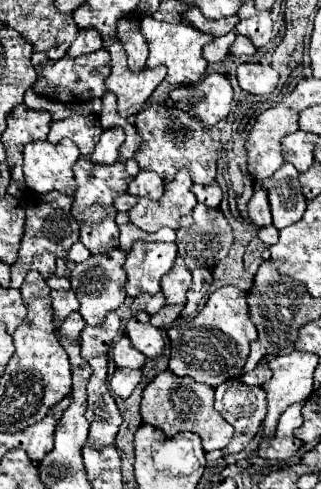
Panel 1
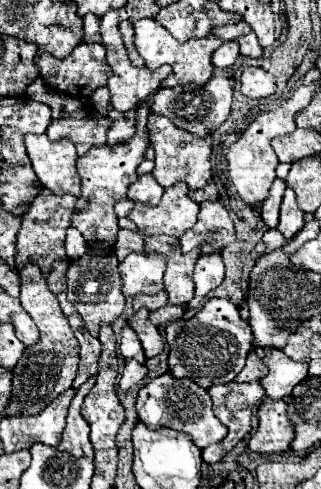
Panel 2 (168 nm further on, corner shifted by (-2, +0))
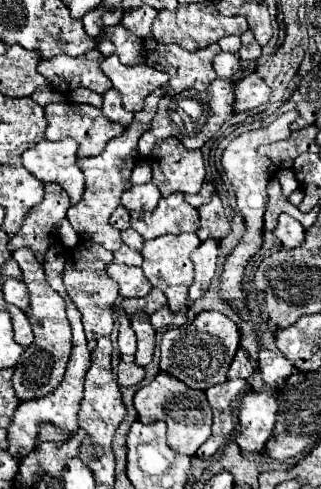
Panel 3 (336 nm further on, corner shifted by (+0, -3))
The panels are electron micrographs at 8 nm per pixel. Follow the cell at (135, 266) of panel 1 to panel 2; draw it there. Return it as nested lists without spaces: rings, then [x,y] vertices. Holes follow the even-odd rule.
[[[130,253],[120,263],[120,275],[122,275],[122,293],[124,295],[156,295],[162,291],[162,275],[166,269],[164,255],[160,253]]]

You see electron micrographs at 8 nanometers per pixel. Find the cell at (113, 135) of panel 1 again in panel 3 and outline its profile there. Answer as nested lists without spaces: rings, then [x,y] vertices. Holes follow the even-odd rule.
[[[110,88],[108,92],[102,94],[102,98],[104,98],[104,102],[102,102],[102,112],[104,112],[104,116],[106,116],[108,120],[112,120],[112,122],[120,122],[120,124],[128,126],[134,114],[128,112],[128,110],[124,110],[120,94],[118,94],[114,88]]]

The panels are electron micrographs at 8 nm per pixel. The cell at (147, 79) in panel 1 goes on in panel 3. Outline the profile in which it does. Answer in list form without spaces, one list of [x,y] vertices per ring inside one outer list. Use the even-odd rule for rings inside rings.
[[[116,54],[104,58],[100,68],[112,80],[112,86],[122,96],[124,108],[130,112],[140,112],[140,108],[144,108],[146,96],[152,94],[156,88],[168,84],[168,76],[164,72],[146,64],[124,66],[120,64]]]

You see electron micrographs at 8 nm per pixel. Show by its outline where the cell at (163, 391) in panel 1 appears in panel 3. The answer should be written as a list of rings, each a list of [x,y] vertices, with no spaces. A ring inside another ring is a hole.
[[[160,372],[150,384],[142,386],[134,396],[134,406],[138,410],[138,420],[142,424],[150,424],[156,420],[164,420],[168,424],[168,446],[178,454],[194,456],[196,450],[210,438],[212,426],[212,410],[202,390],[188,388],[174,376]]]

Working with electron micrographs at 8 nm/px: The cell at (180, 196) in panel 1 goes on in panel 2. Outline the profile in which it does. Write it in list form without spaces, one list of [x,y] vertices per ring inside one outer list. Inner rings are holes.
[[[176,183],[168,187],[158,205],[136,203],[128,213],[142,235],[172,235],[182,237],[186,229],[194,227],[198,221],[198,203],[188,197],[188,185]]]

